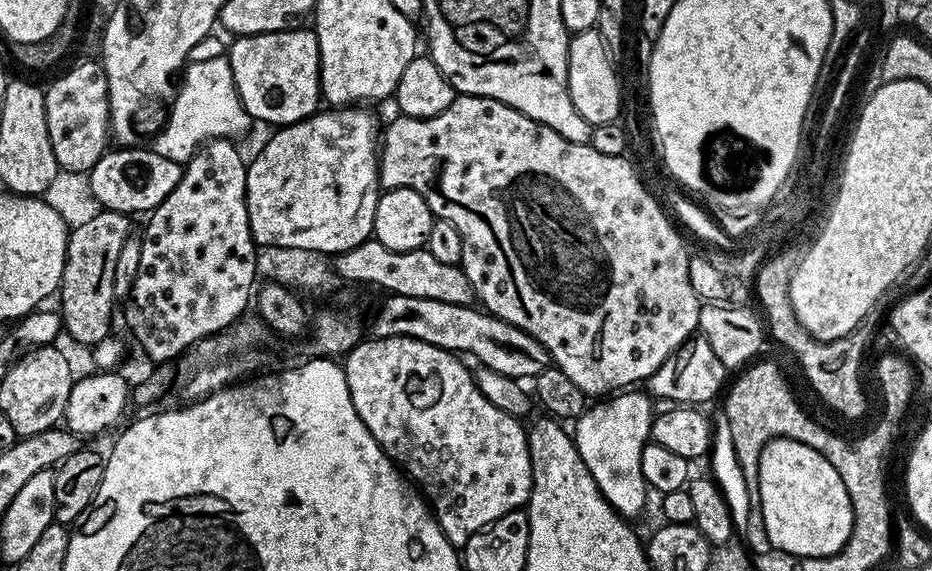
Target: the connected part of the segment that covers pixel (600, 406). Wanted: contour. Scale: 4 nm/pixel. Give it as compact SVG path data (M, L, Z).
M624 390L593 403L574 424L576 449L582 462L586 462L586 470L590 470L608 505L625 518L638 515L650 497L650 489L642 478L642 450L652 434L654 400L651 395L636 391L640 390Z

